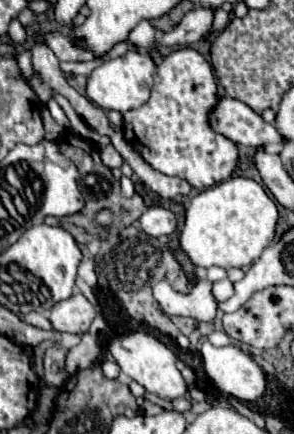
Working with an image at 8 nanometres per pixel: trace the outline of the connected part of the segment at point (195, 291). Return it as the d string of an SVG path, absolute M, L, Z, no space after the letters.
M199 277L191 283L189 293L177 293L167 281L153 287L153 297L159 301L167 315L183 315L201 321L213 321L217 311L217 301L211 295L211 283Z

